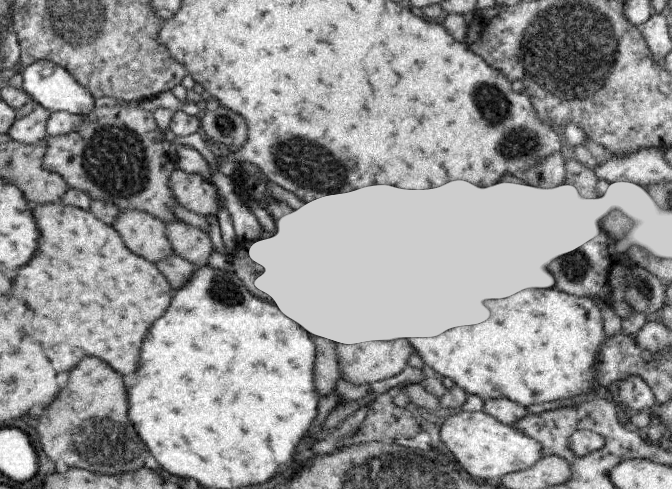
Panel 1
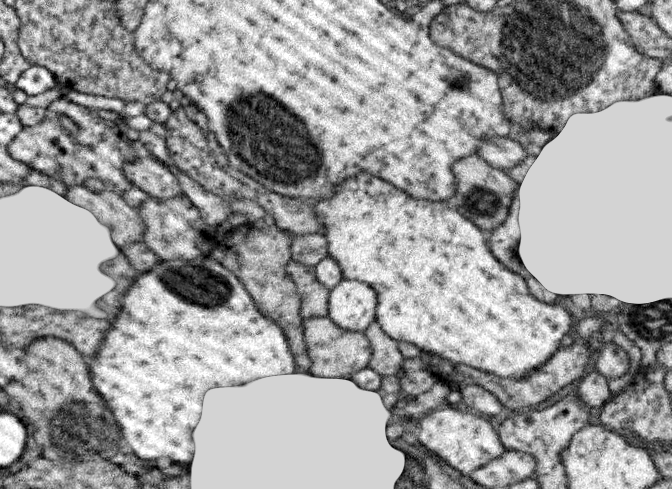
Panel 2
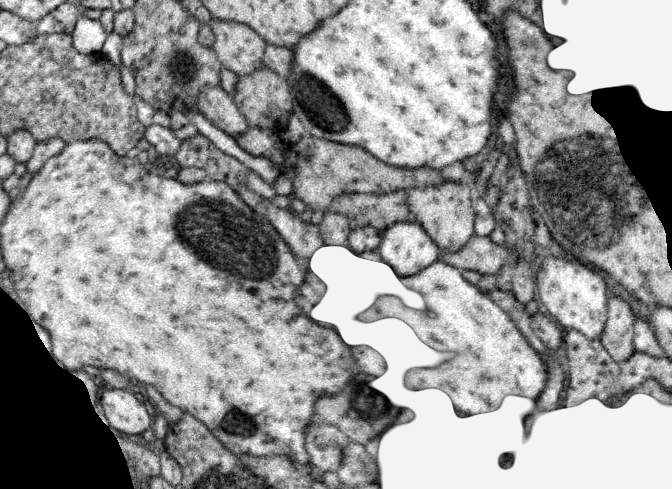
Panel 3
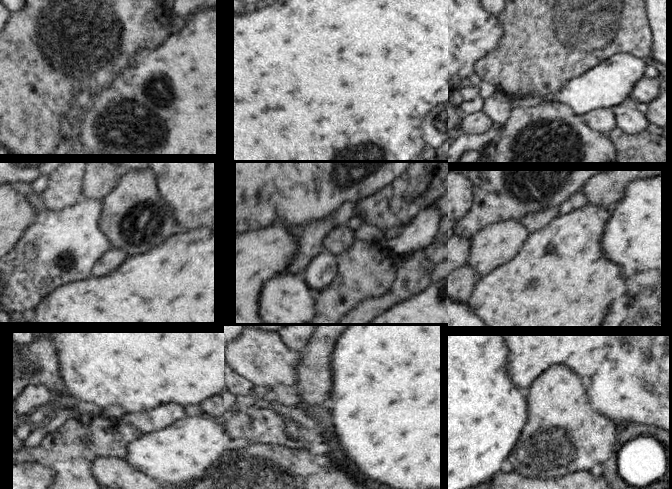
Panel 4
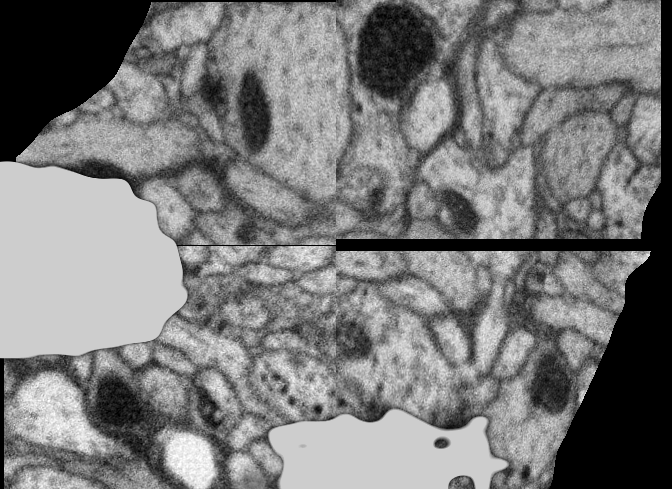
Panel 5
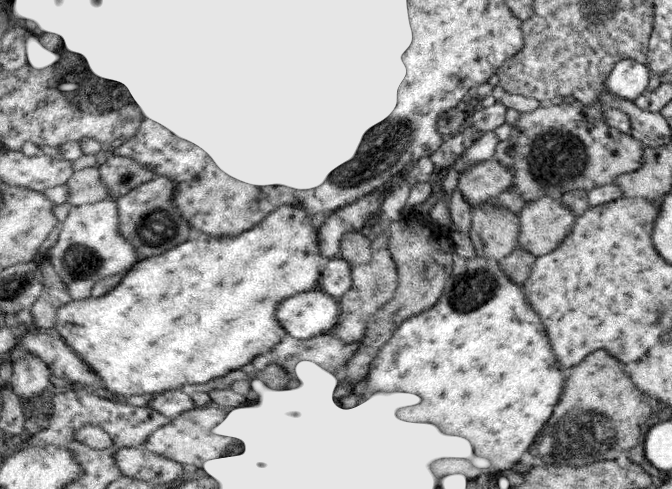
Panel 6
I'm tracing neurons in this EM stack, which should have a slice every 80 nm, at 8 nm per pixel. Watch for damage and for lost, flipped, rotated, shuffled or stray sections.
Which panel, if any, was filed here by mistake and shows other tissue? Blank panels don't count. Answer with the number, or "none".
5

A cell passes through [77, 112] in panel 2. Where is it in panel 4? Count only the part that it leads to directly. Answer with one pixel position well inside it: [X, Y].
[544, 153]

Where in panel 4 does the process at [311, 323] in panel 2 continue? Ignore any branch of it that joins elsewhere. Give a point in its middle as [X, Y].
[261, 358]

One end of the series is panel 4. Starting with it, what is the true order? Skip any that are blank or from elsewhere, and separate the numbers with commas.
4, 1, 6, 3, 2

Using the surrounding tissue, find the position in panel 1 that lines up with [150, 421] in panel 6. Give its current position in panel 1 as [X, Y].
[519, 427]

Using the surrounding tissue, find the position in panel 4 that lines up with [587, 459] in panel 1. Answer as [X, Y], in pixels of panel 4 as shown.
[91, 458]

